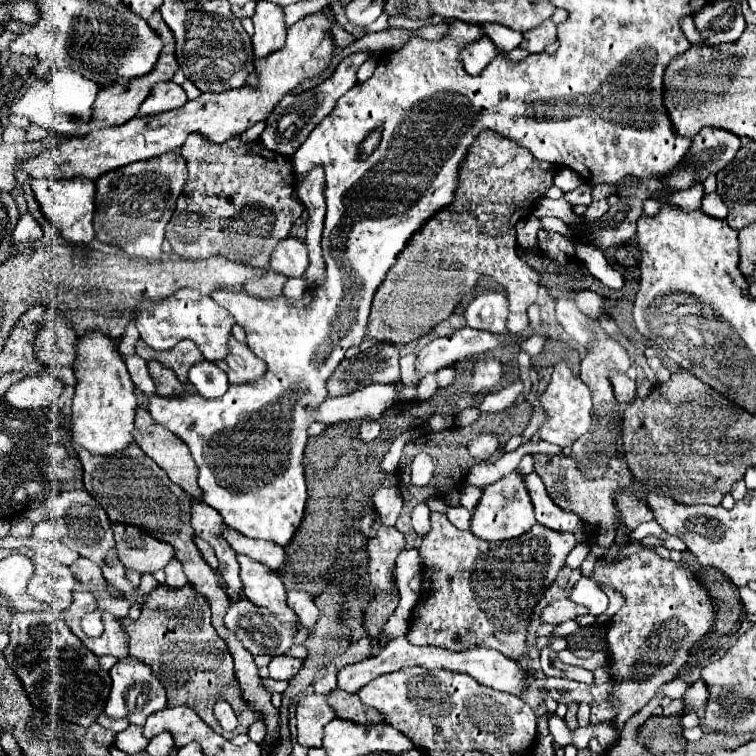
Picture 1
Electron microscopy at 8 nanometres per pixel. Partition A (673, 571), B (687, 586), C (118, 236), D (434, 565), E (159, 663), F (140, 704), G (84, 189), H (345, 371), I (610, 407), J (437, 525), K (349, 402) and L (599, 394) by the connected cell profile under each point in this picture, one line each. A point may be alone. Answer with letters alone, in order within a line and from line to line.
A B
C
D J
E
F
G
H
I L
K

